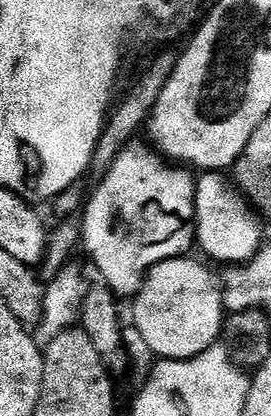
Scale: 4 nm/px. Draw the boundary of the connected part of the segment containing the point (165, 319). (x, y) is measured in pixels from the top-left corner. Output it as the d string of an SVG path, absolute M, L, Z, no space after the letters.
M193 258L164 260L145 276L133 304L133 324L141 340L163 360L190 360L218 343L226 318L218 277Z

